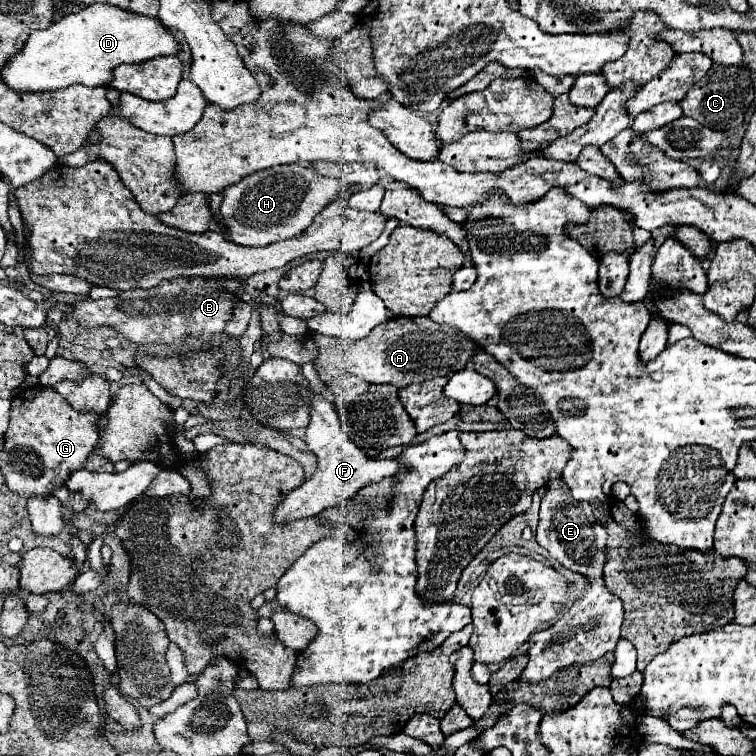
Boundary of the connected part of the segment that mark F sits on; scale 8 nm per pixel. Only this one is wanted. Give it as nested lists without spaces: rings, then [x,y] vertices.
[[[311,389],[311,423],[305,429],[305,443],[309,451],[317,455],[319,467],[311,479],[307,479],[301,487],[293,489],[289,497],[285,497],[279,503],[275,511],[275,523],[289,523],[309,515],[317,515],[331,505],[339,505],[351,499],[363,487],[379,483],[387,477],[395,477],[397,473],[401,473],[401,469],[405,469],[405,465],[399,465],[395,459],[371,459],[361,449],[351,449],[353,443],[349,441],[349,437],[345,437],[345,431],[341,429],[341,421],[337,417],[333,403],[327,401],[323,395],[313,393],[313,389]]]

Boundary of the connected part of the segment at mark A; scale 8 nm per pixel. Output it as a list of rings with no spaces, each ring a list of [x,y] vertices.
[[[393,317],[391,321],[377,325],[369,337],[359,341],[325,337],[319,333],[311,333],[311,337],[319,347],[315,369],[325,385],[345,371],[367,383],[389,383],[403,389],[411,383],[421,383],[439,375],[451,377],[465,369],[471,363],[473,353],[481,349],[471,337],[457,333],[457,329],[449,329],[449,325],[437,325],[435,321],[429,321],[429,317]]]

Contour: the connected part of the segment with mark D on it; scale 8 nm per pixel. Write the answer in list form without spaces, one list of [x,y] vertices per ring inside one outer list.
[[[105,3],[97,5],[87,5],[79,13],[69,13],[63,19],[55,21],[49,29],[35,31],[29,41],[25,43],[23,51],[13,57],[3,69],[3,79],[9,87],[15,91],[55,91],[55,89],[65,89],[69,85],[85,85],[85,87],[97,87],[97,85],[107,85],[113,79],[113,69],[121,63],[141,63],[149,61],[153,57],[165,57],[165,55],[177,55],[179,51],[179,41],[175,35],[161,25],[159,19],[155,17],[145,17],[139,13],[129,13],[125,9],[117,9]]]

